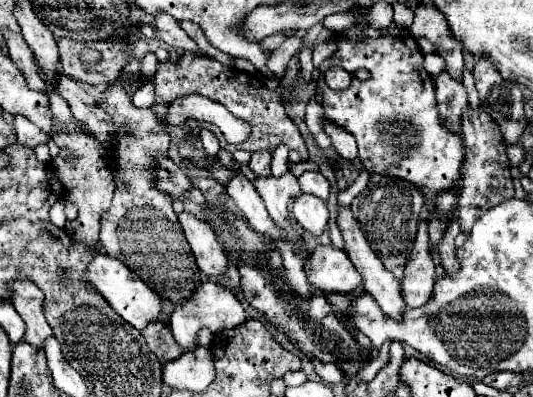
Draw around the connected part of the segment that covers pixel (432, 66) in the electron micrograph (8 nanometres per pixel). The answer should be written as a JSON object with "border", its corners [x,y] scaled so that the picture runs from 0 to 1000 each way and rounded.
{"border":[[[799,134],[795,139],[795,174],[811,189],[811,194],[822,194],[822,184],[833,174],[833,149],[814,139],[814,134]]]}

